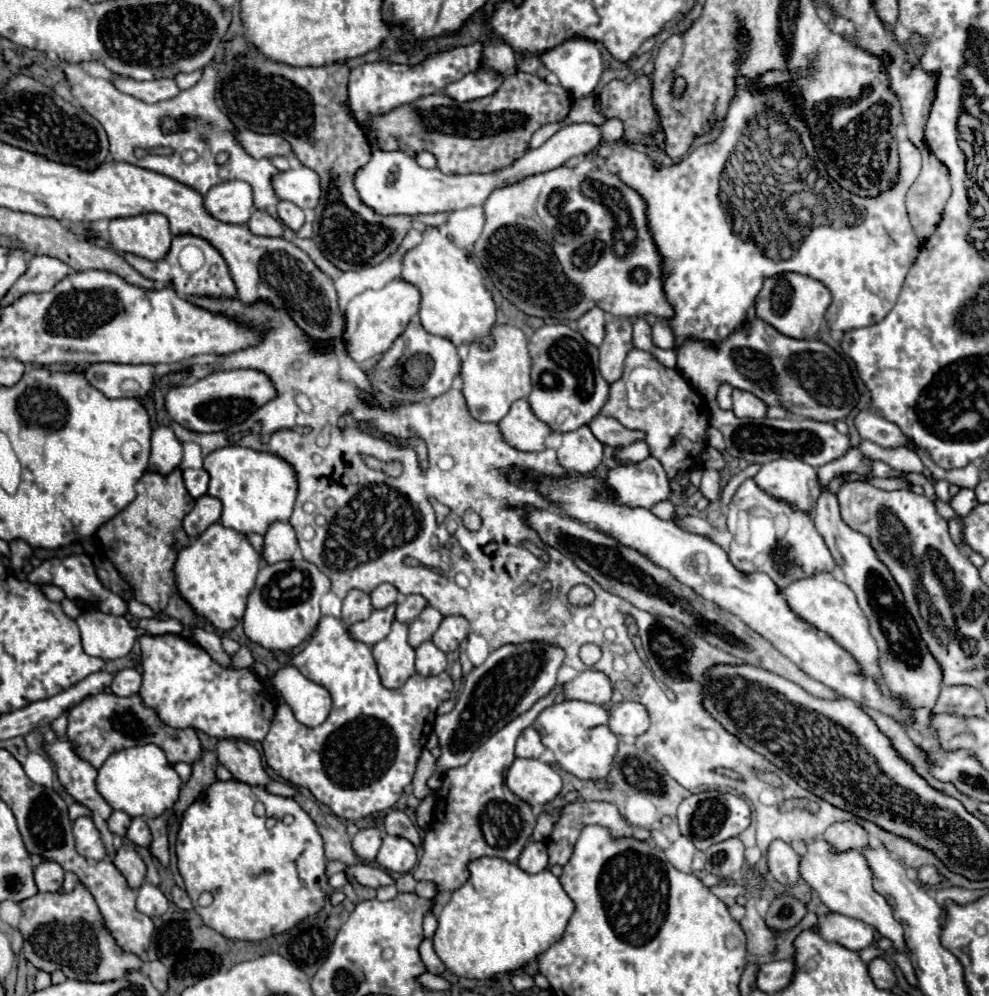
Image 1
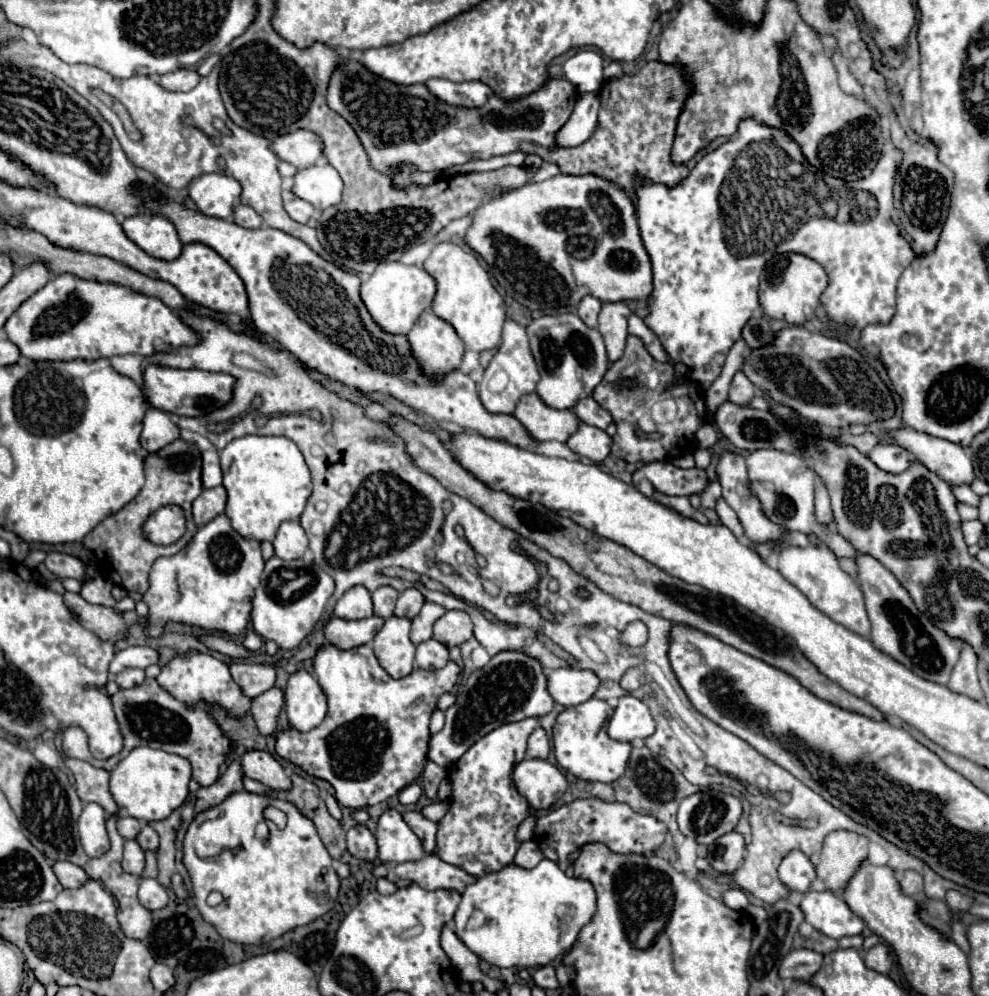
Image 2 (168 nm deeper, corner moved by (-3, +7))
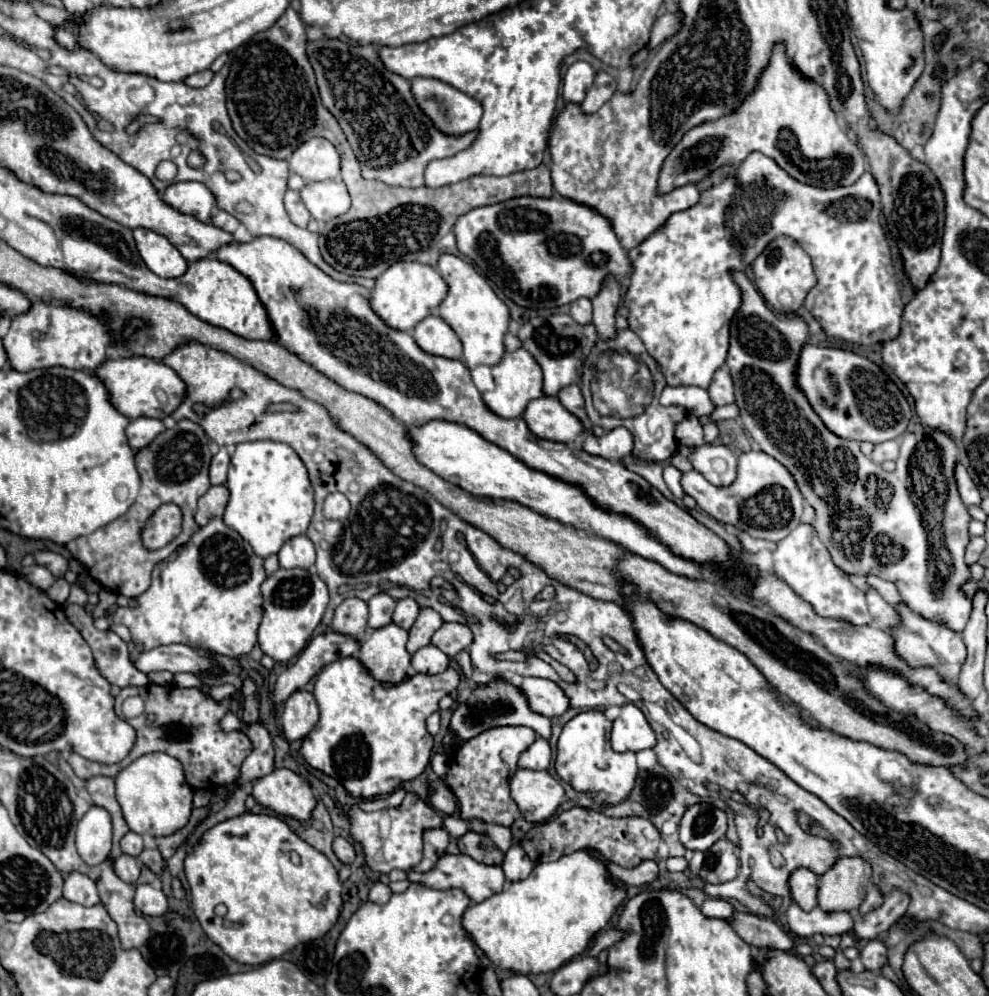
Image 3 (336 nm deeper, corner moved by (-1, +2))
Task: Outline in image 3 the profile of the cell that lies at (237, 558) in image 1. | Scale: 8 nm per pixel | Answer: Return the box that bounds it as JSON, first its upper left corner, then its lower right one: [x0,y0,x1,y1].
[113,517,267,657]

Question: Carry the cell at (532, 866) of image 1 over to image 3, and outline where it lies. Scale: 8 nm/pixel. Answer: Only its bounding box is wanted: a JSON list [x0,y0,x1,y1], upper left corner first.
[501,843,535,881]

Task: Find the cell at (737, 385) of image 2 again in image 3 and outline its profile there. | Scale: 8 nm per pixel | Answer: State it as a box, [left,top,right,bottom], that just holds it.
[709,365,735,405]

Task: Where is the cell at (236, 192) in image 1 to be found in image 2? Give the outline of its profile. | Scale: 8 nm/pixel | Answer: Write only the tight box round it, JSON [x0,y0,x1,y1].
[187,174,239,218]

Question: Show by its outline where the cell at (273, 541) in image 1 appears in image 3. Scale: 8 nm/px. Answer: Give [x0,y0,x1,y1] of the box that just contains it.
[277,535,315,569]

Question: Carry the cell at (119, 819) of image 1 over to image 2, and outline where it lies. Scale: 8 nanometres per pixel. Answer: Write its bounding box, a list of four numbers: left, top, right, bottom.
[117,816,143,840]

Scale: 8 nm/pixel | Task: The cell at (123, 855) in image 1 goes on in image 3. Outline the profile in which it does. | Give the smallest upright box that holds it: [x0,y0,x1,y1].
[113,853,141,883]

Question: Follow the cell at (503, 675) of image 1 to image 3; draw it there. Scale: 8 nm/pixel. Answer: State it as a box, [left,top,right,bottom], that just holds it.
[449,677,551,755]

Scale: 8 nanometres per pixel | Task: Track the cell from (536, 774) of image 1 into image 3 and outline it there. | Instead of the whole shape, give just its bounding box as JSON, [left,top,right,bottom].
[511,769,563,823]

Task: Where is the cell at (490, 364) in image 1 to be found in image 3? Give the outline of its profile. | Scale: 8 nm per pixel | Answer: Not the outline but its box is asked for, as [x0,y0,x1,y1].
[483,347,543,419]

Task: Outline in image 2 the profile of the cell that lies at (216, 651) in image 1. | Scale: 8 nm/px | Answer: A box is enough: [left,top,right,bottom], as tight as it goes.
[231,664,275,700]

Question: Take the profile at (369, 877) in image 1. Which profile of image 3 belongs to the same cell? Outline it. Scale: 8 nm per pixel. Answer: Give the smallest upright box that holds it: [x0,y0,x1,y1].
[407,855,505,903]

